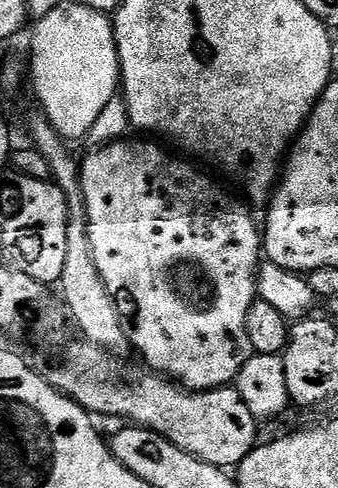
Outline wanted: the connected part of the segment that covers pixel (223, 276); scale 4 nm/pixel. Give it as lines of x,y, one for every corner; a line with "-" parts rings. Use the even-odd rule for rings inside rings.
120,139
112,141
110,145
92,148
87,158
82,158
79,171
79,192
83,195
83,206
87,212
87,234
89,243
93,247
93,259
97,263
97,271
101,271
101,279
114,299
119,315
123,318
134,352
144,357
146,368
162,373
164,377
180,384
188,391
202,391
204,389
222,389
230,386
236,375
241,371
245,354
249,346
246,331
246,316
249,309
257,300
269,303
288,322
298,323
308,316
311,304
317,301
314,291
309,287
306,276
290,273
285,267
277,267
277,263
261,261
261,229
255,226
255,217
246,209
248,206
242,200
238,201
231,193
226,193
211,177
206,177
199,169
194,169
187,161
179,157
170,157
159,145
146,145
143,141

